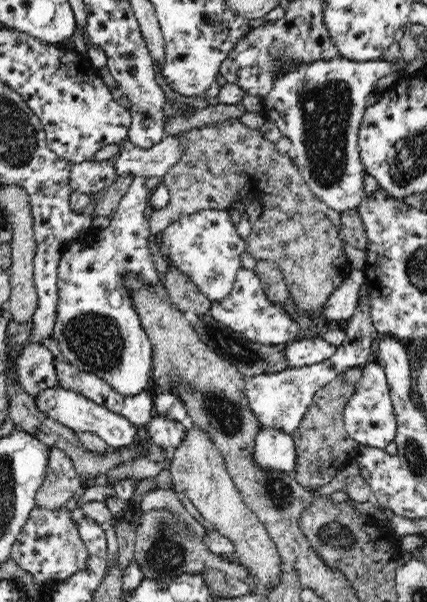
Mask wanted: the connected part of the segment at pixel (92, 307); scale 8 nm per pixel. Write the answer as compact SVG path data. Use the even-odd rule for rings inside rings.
M148 176L134 177L120 200L117 211L110 218L108 228L91 228L76 242L69 243L61 254L57 270L56 318L50 336L64 359L84 372L103 378L116 392L128 396L138 394L148 386L148 378L152 372L152 345L133 305L131 291L123 280L130 275L136 277L144 287L148 285L150 289L155 289L162 285L165 288L164 276L158 273L148 247L150 237L155 235L150 231L150 220L144 217L144 208L148 206L152 194L146 187L147 180Z

